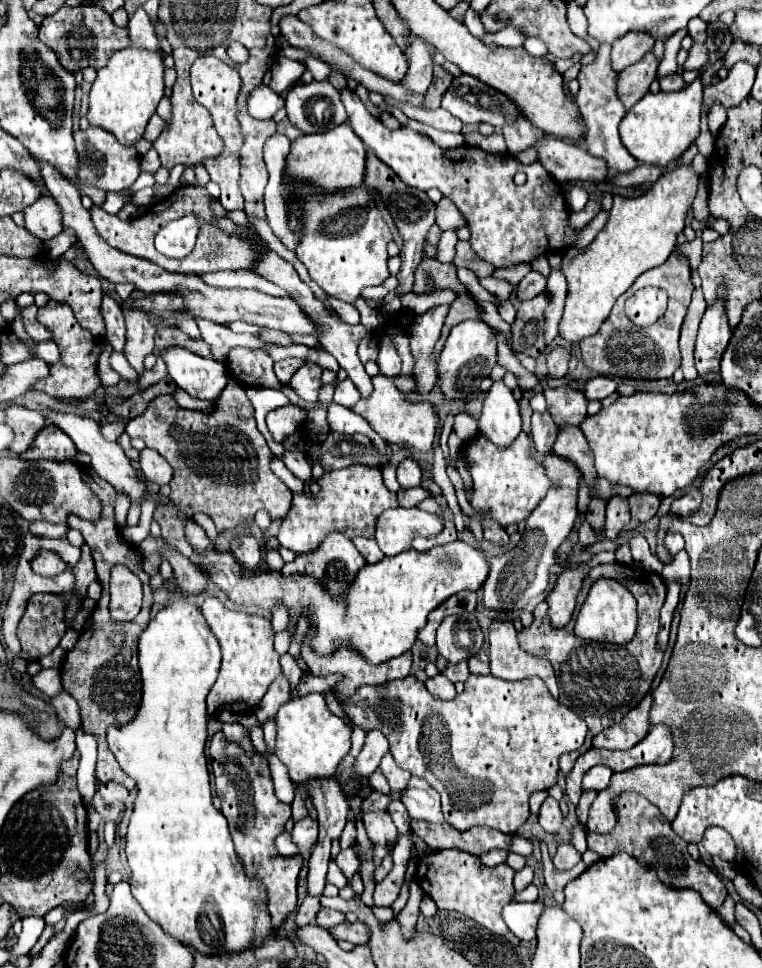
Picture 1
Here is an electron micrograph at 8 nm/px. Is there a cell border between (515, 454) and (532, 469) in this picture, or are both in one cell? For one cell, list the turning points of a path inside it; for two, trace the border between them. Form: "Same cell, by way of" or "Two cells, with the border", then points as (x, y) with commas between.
Same cell, by way of (521, 460)

